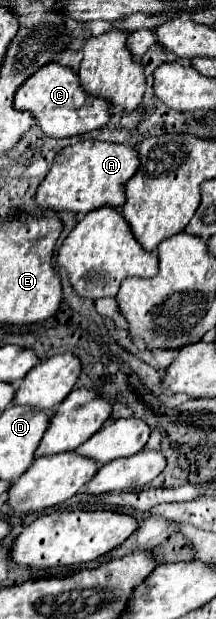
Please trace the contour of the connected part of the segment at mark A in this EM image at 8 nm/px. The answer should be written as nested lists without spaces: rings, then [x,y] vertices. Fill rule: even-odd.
[[[80,141],[64,147],[46,179],[36,191],[36,201],[56,211],[74,211],[84,215],[92,209],[110,205],[120,209],[126,201],[124,185],[138,169],[138,151],[130,143],[104,143],[104,141]]]

